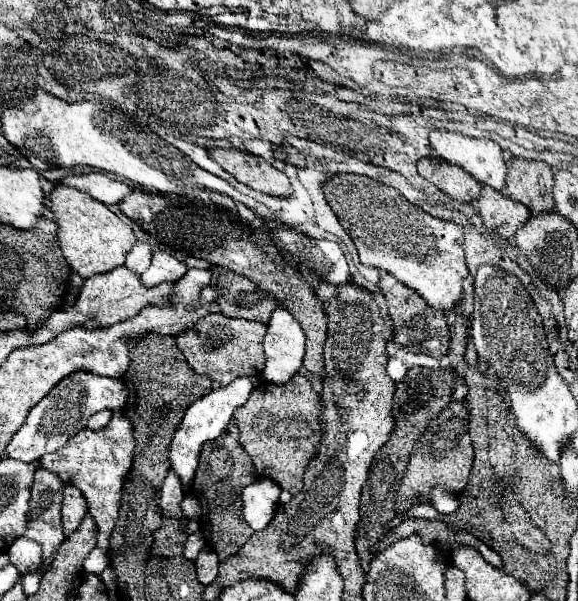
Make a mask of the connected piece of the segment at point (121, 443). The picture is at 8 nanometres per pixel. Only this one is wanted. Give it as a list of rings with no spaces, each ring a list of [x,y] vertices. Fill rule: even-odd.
[[[113,413],[109,425],[99,431],[83,429],[83,433],[77,433],[67,441],[63,449],[57,449],[55,453],[49,453],[47,457],[39,459],[39,467],[59,475],[59,479],[65,485],[75,485],[83,497],[87,499],[88,512],[93,515],[97,523],[97,545],[93,551],[87,555],[83,569],[85,573],[95,573],[101,575],[103,569],[109,565],[109,537],[117,521],[119,513],[119,499],[121,499],[121,487],[127,471],[131,469],[133,463],[133,431],[131,423],[123,413]]]

